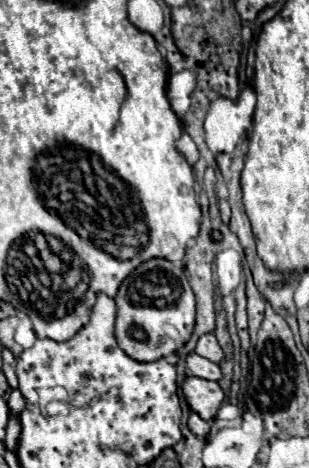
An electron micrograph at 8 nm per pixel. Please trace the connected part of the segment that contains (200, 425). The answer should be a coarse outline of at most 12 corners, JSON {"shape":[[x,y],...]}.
{"shape":[[190,414],[188,428],[198,436],[210,434],[210,424],[198,414]]}

